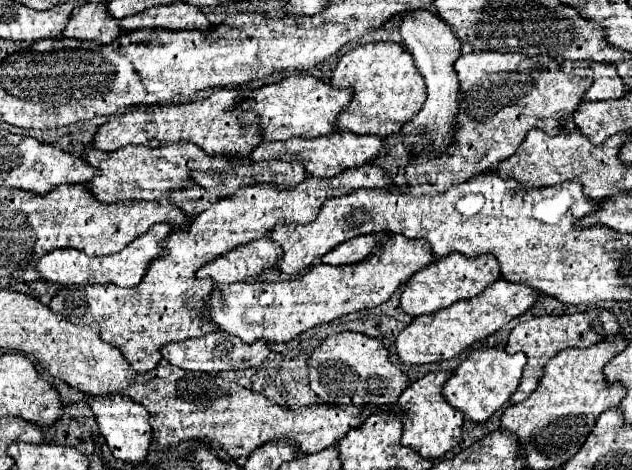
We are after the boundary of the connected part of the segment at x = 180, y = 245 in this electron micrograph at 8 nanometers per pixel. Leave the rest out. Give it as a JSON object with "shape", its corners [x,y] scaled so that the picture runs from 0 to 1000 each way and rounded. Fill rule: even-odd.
{"shape":[[[576,349],[554,357],[551,366],[532,370],[528,379],[487,374],[478,391],[462,404],[440,404],[427,391],[405,391],[377,404],[367,421],[351,421],[304,468],[301,489],[275,489],[256,511],[259,540],[237,557],[234,579],[225,600],[212,613],[187,613],[180,604],[136,604],[98,613],[79,643],[79,660],[98,668],[114,689],[139,694],[146,685],[158,689],[158,715],[165,728],[184,736],[206,779],[228,796],[250,779],[256,766],[253,736],[263,728],[282,728],[297,719],[313,719],[329,706],[345,702],[329,668],[323,664],[323,643],[332,634],[339,613],[335,596],[313,596],[310,574],[335,553],[335,532],[351,545],[383,519],[411,511],[434,489],[437,477],[487,477],[494,472],[516,421],[532,421],[554,413],[566,400],[620,400],[623,387],[614,379],[611,362],[595,349]]]}

